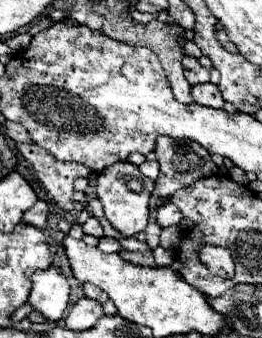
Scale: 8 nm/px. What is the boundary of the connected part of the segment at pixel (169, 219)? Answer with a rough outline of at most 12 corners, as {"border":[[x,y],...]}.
{"border":[[173,203],[157,209],[157,225],[171,227],[183,219],[181,211]]}

